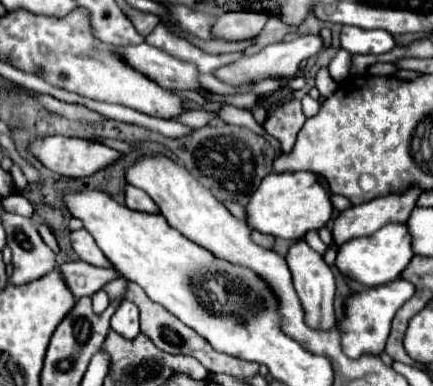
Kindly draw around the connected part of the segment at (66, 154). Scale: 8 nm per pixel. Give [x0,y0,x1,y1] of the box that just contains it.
[30,137,124,179]

